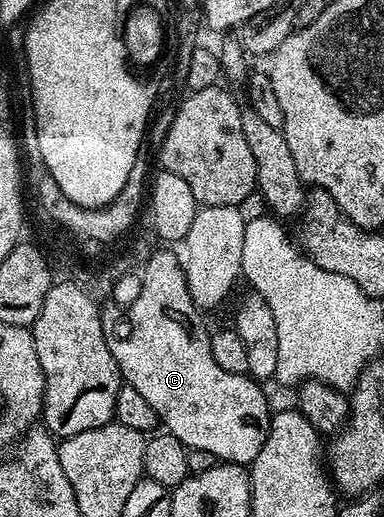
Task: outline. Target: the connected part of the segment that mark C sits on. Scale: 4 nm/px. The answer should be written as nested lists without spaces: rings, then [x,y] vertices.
[[[155,249],[146,256],[143,267],[143,284],[135,295],[135,300],[127,307],[127,312],[106,328],[109,353],[117,361],[119,374],[159,415],[159,422],[166,434],[177,437],[189,449],[205,449],[213,453],[216,460],[224,463],[250,465],[261,453],[265,437],[269,433],[273,407],[267,404],[267,395],[260,384],[250,374],[234,375],[225,373],[217,361],[213,361],[211,331],[203,324],[200,308],[189,297],[180,256],[171,251]]]

